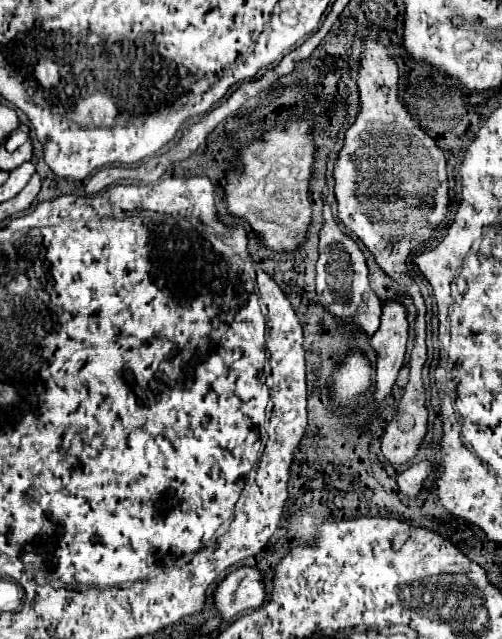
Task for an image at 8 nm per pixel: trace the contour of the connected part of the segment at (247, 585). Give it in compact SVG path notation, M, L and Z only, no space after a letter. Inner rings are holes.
M241 566L217 586L213 596L221 618L233 620L243 610L255 610L265 602L263 574L253 566Z

